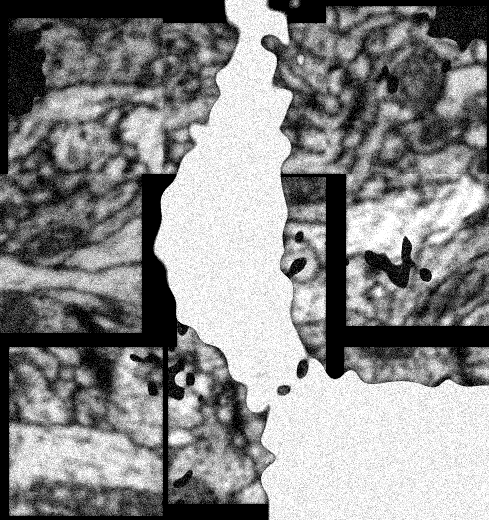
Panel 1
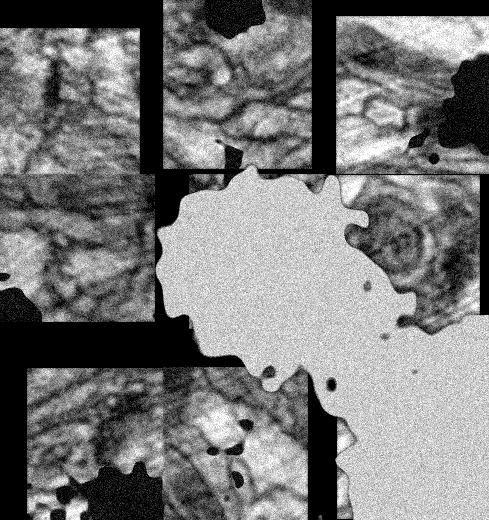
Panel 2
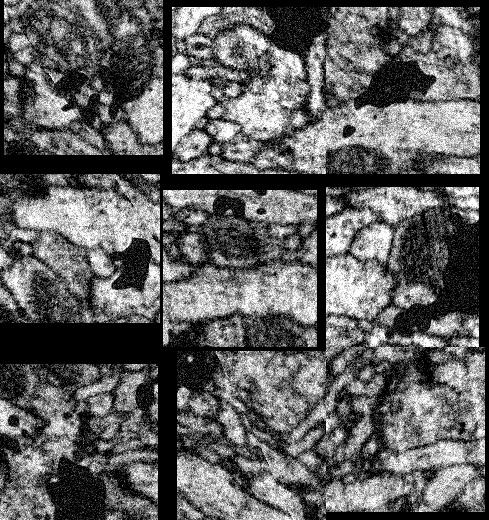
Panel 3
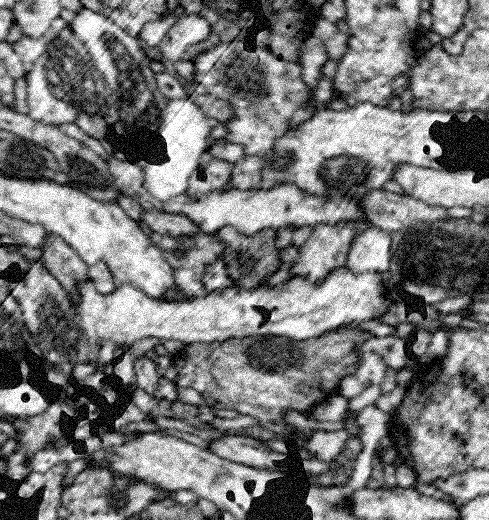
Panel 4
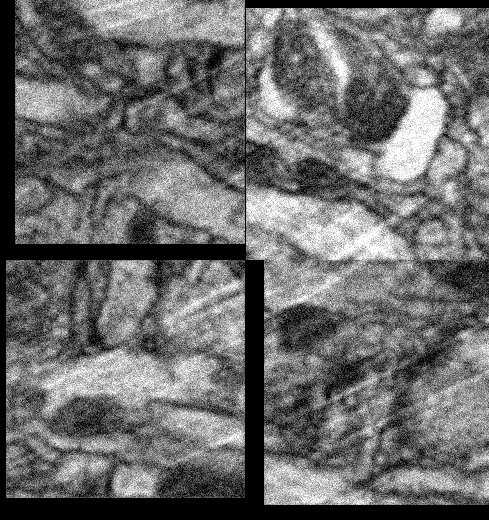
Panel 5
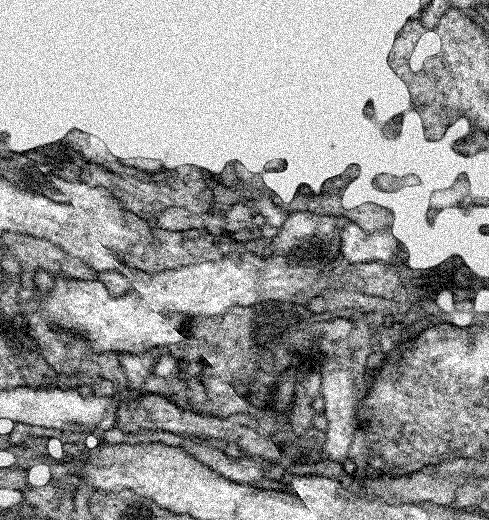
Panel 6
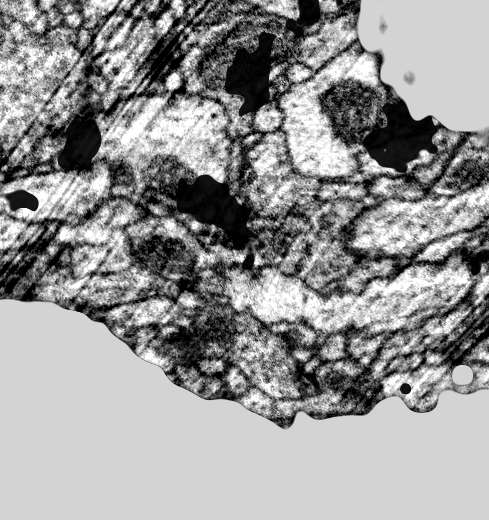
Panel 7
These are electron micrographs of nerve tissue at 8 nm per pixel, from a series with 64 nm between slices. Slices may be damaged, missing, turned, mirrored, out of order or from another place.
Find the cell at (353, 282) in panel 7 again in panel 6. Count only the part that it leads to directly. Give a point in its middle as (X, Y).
(117, 284)

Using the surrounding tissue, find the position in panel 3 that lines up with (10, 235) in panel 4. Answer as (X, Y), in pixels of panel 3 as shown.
(11, 236)

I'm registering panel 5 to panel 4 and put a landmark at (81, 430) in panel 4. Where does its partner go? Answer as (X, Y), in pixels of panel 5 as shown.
(108, 145)

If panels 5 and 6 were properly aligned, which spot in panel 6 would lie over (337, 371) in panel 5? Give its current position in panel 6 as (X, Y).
(304, 369)

